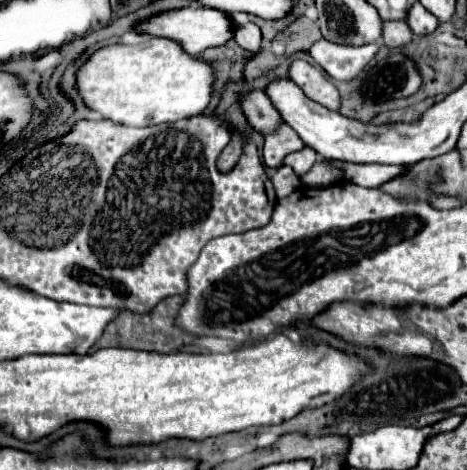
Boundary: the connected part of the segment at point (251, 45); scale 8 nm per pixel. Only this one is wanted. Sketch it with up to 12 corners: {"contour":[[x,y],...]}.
{"contour":[[253,22],[233,28],[233,40],[257,54],[261,50],[261,30]]}

